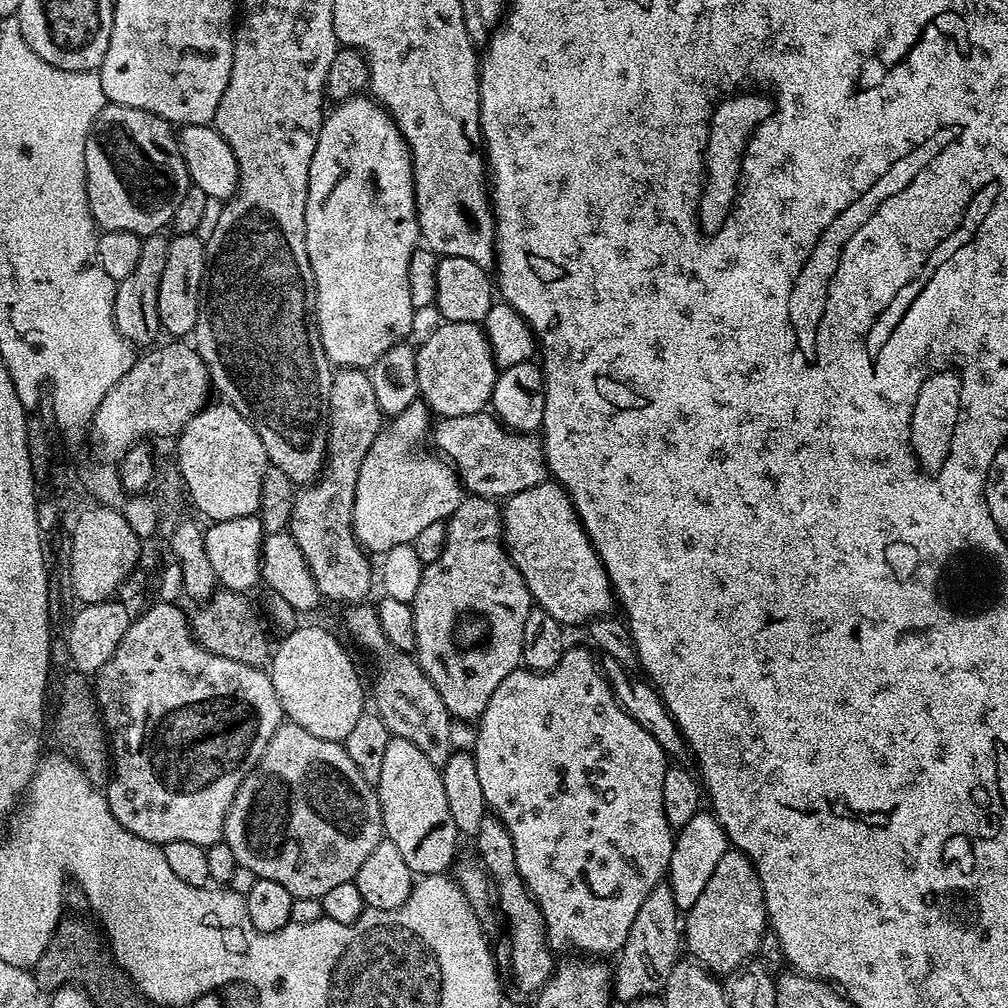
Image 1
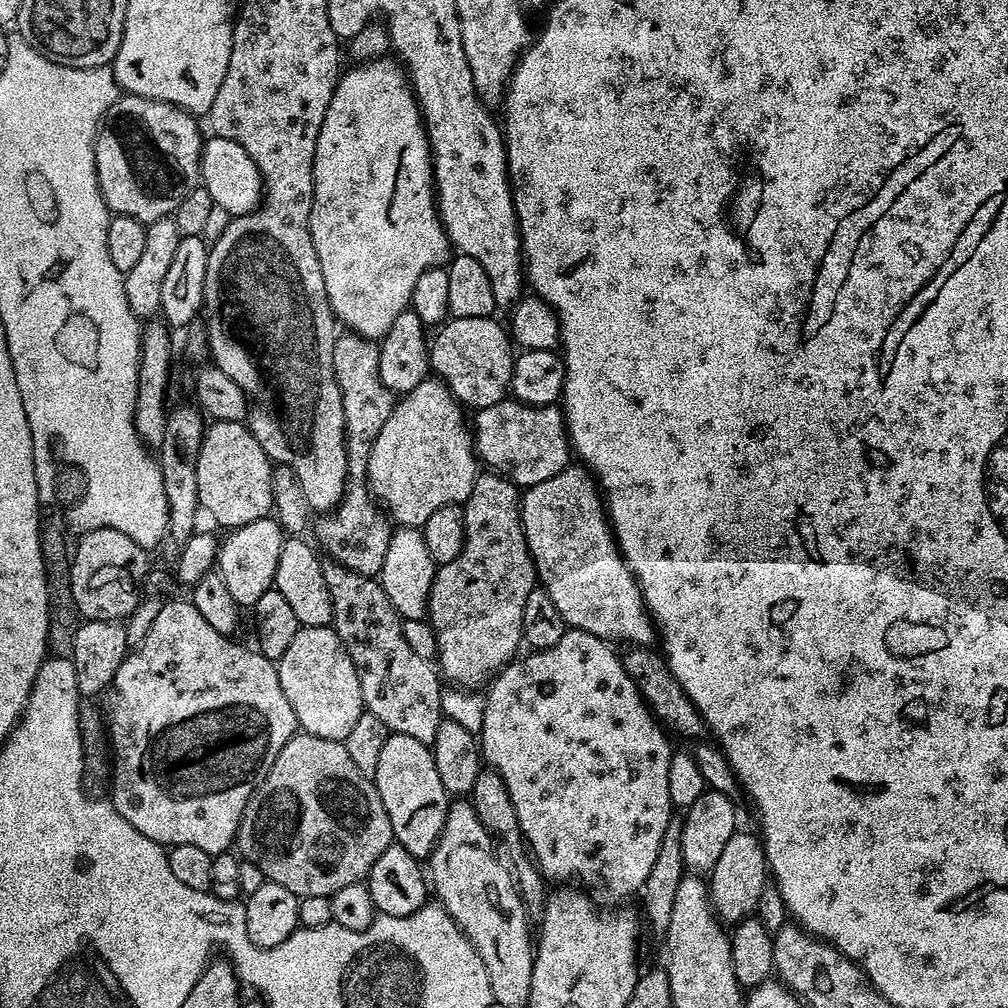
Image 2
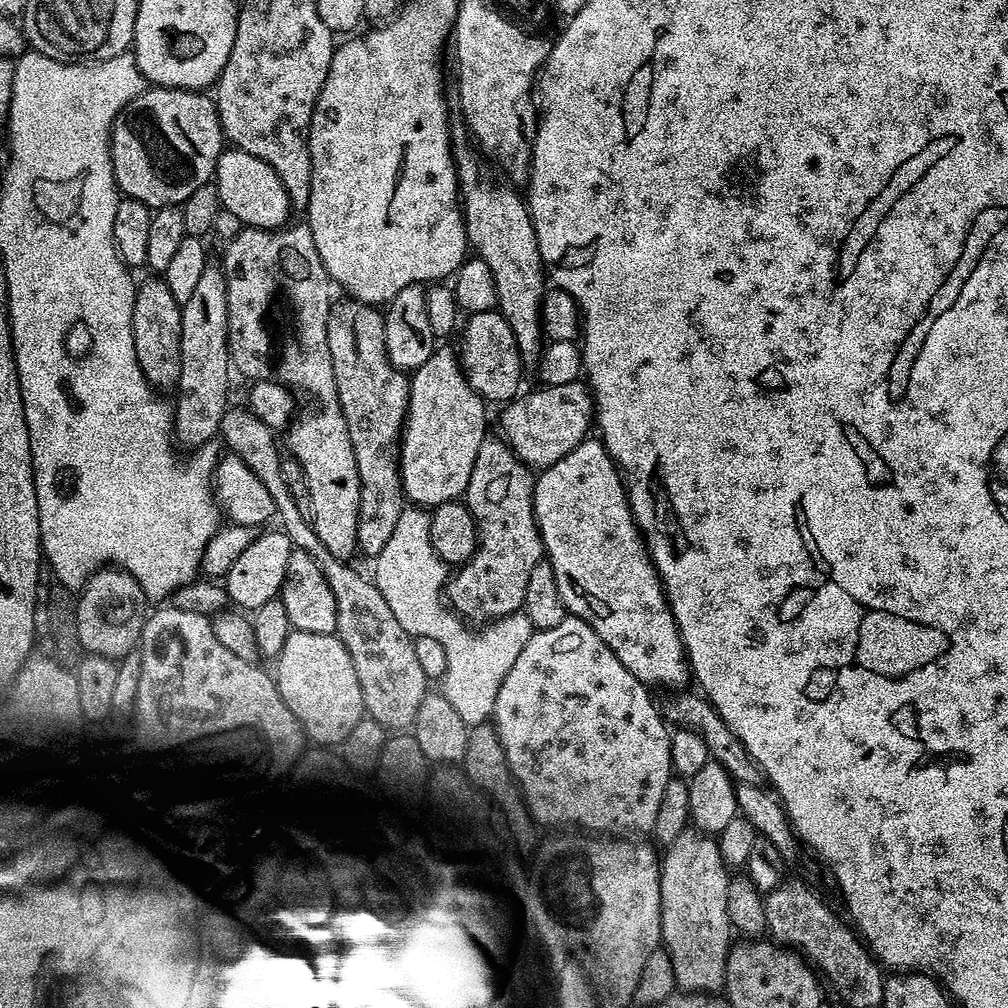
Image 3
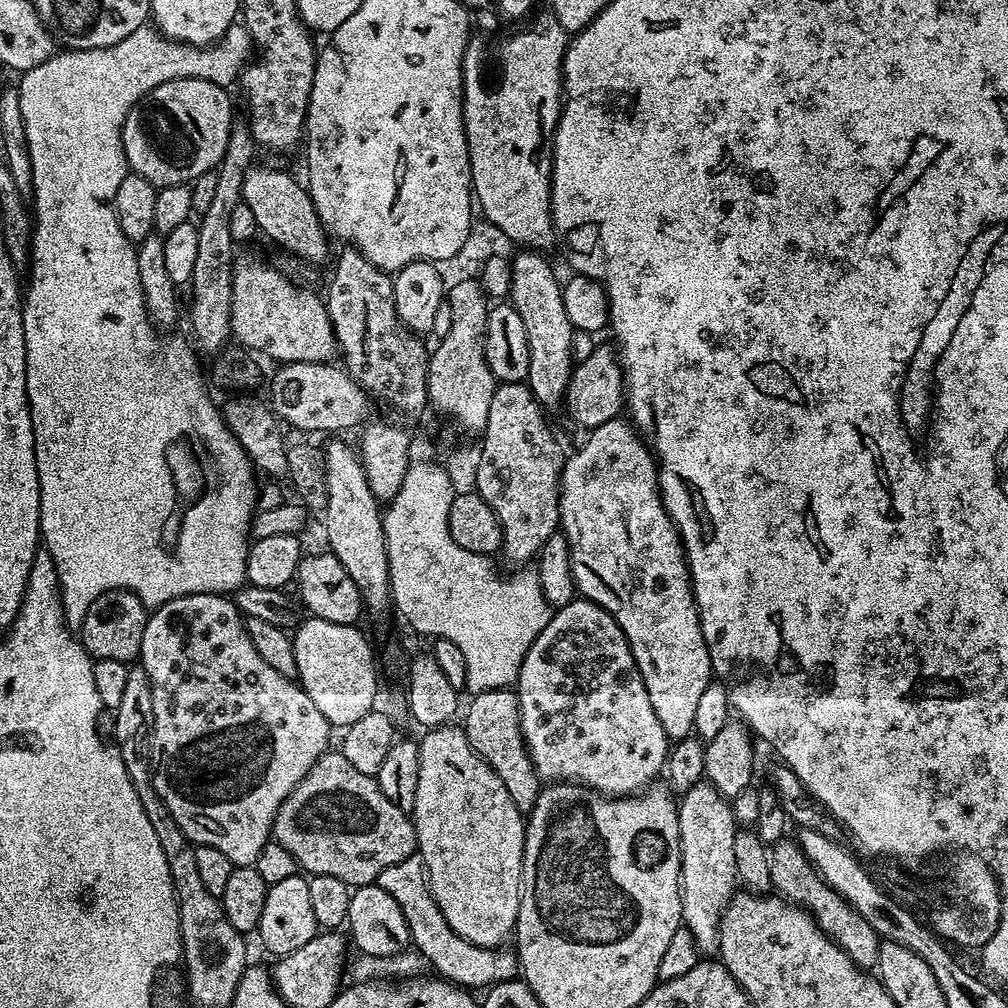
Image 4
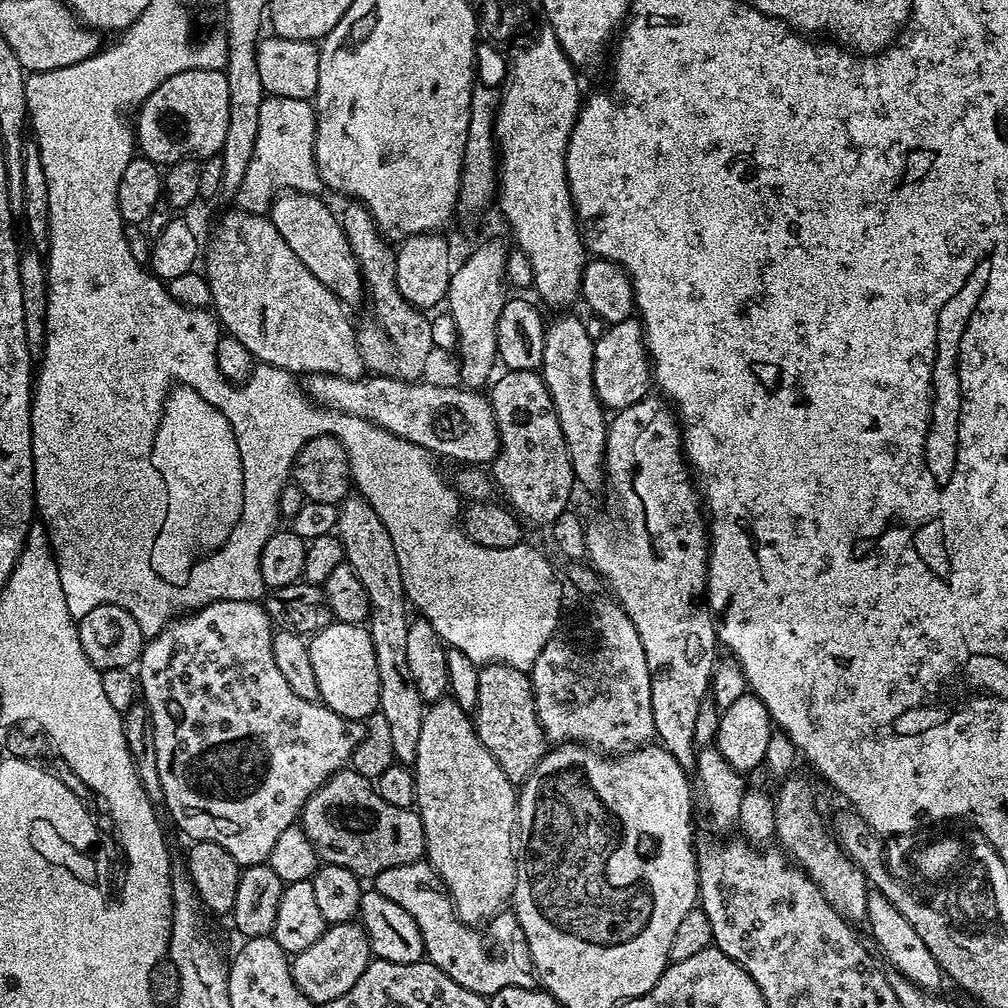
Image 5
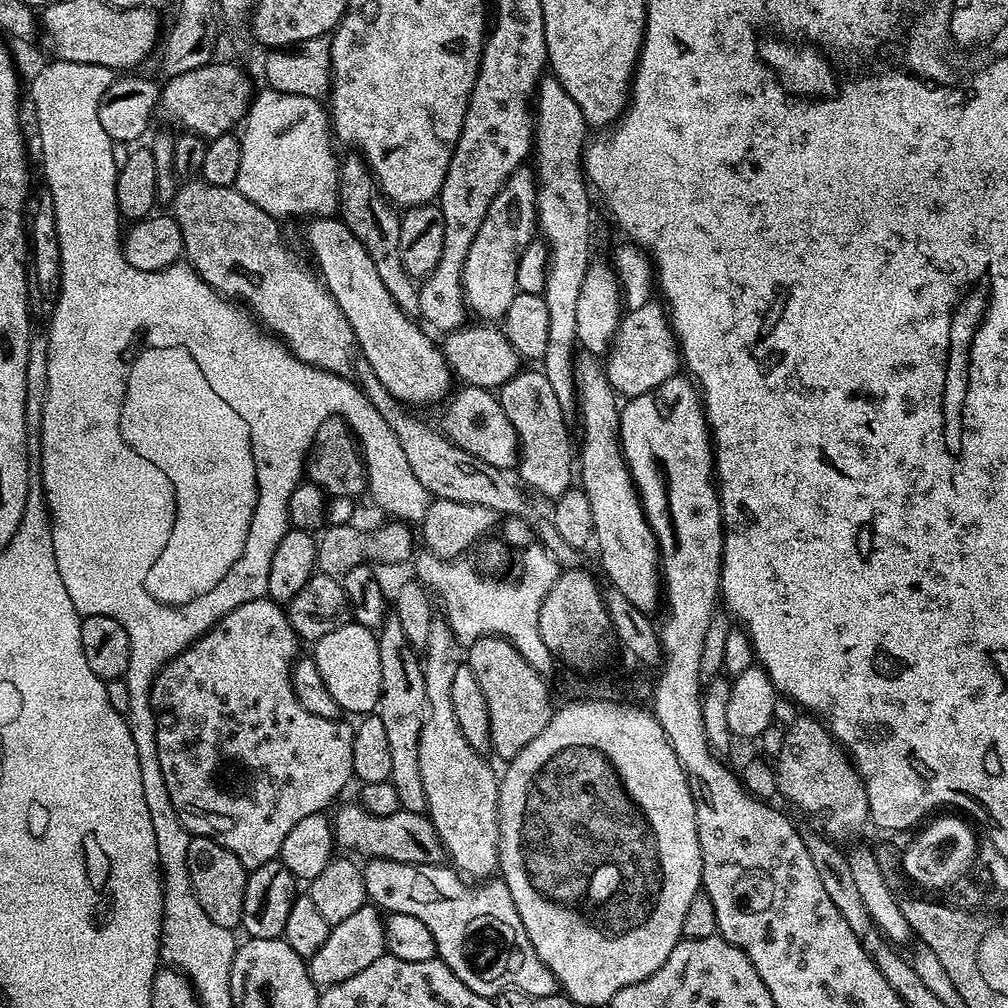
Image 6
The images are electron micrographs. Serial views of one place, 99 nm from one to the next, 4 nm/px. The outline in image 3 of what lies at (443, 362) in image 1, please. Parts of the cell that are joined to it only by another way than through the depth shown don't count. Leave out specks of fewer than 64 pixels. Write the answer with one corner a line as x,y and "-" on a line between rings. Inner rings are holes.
498,310
474,312
467,319
463,321
462,331
459,333
461,336
458,348
462,353
466,375
472,382
472,389
488,402
507,402
513,399
521,391
522,357
518,342
514,338
514,330
510,330
510,322
506,322
506,318

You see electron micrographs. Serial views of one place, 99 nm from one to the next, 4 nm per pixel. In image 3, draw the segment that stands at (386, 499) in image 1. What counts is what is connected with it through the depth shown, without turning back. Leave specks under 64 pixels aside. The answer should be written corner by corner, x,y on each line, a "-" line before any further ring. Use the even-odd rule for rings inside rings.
436,347
410,376
408,416
400,434
398,459
404,495
416,506
461,499
468,489
474,458
478,458
478,446
486,439
486,401
472,389
461,357
452,348

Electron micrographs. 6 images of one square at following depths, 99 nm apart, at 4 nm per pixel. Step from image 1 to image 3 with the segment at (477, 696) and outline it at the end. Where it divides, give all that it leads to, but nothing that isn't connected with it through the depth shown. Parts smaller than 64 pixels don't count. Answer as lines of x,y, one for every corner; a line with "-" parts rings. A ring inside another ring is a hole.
486,438
482,446
478,446
478,458
474,458
474,470
470,470
470,482
462,500
472,512
479,540
473,556
449,575
446,585
447,603
459,612
465,621
488,622
523,609
530,574
534,566
538,566
538,562
546,556
540,530
536,525
535,486
536,476
533,469
518,459
507,440

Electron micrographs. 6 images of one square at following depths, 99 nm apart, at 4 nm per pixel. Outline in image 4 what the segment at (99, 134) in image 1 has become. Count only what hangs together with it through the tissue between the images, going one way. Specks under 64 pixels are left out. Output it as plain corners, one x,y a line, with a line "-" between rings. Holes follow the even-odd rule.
182,78
159,84
149,96
135,104
124,119
122,146
129,169
146,178
157,190
179,184
191,185
202,174
213,171
226,154
226,142
234,123
229,89
202,78

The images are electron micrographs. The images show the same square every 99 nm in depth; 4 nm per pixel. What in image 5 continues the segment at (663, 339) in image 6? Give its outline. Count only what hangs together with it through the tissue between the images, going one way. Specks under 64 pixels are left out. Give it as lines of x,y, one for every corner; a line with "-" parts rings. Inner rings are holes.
629,318
605,327
601,337
594,343
594,386
605,409
619,410
645,399
649,395
648,384
650,388
654,377
646,337
639,319

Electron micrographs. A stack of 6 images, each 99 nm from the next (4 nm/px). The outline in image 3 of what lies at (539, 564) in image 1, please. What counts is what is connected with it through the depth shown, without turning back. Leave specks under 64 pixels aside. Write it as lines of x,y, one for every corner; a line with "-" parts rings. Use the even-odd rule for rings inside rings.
585,438
578,446
574,446
574,450
570,450
562,458
558,458
558,462
554,462
549,468
543,469
536,476
534,512
536,514
536,525
540,530
540,537
544,543
546,558
554,566
554,576
558,578
558,592
562,594
562,600
569,613
573,616
579,616
581,620
585,620
600,635
602,640
610,646
610,650
614,650
618,654
622,666
626,666
626,670
633,672
642,683
649,686
661,684
664,688
672,688
668,690
683,689
687,685
684,683
690,680
690,663
684,649
684,642
680,637
680,630
672,613
672,605
669,604
664,591
664,584
660,580
660,571
656,568
655,562
652,561
648,545
644,539
644,533
640,531
636,520
632,517
632,508
628,505
626,481
620,469
616,467
610,453
604,448
603,440

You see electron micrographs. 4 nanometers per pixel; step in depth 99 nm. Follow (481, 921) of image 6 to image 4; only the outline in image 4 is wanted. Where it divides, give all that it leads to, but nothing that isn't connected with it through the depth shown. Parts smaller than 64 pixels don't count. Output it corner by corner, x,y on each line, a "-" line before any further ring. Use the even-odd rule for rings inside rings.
419,855
406,858
406,862
398,862
398,866
382,870
378,883
402,909
406,926
410,926
415,951
427,963
429,960
440,971
437,973
443,979
465,990
487,990
494,984
501,984
503,980
517,979
518,961
515,951
508,949
507,952
507,947
504,946
479,948
466,942
466,938
462,938
454,930
450,930
446,918
442,918
442,910
438,910
438,902
434,902
432,892
428,889
428,877

